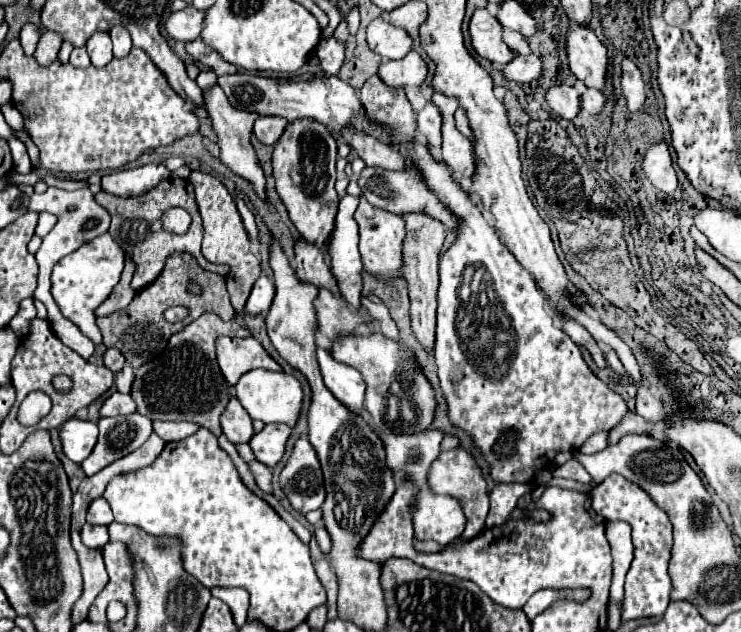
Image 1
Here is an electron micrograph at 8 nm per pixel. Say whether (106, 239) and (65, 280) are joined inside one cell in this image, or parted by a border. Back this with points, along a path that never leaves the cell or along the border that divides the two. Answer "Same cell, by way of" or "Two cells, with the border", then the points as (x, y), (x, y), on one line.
Same cell, by way of (86, 265)

